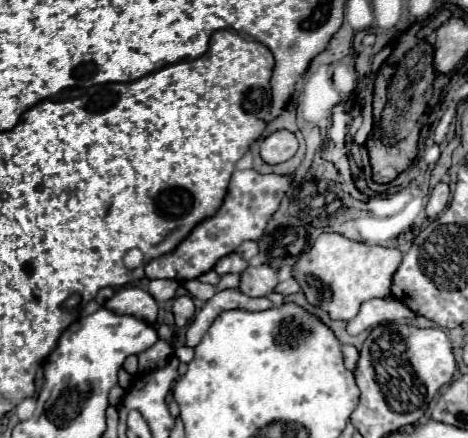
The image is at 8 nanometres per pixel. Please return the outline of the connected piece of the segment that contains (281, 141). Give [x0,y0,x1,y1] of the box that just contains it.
[261,129,297,165]

